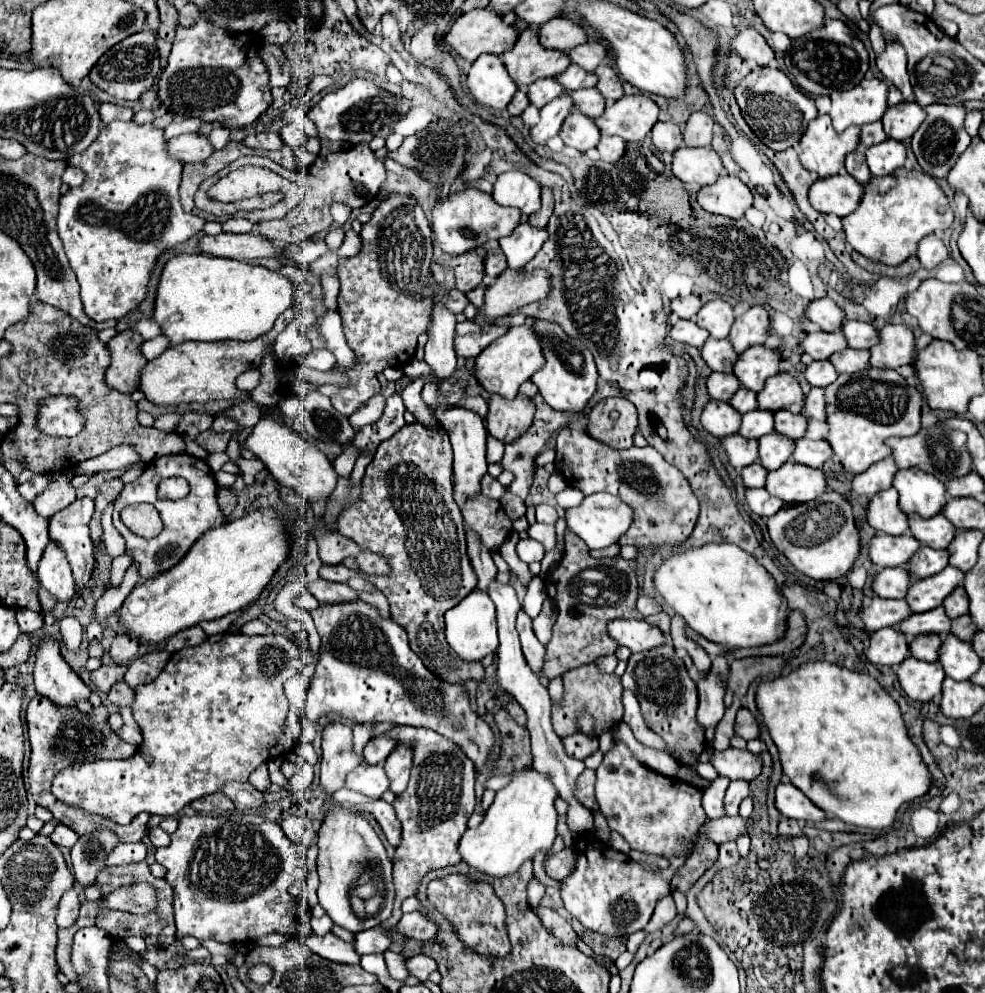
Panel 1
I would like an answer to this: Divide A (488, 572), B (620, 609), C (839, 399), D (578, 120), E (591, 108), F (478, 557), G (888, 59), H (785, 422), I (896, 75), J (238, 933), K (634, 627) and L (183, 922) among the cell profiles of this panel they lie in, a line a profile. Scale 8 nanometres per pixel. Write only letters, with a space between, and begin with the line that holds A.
A F
B
C
D
E
G I
H
J L
K

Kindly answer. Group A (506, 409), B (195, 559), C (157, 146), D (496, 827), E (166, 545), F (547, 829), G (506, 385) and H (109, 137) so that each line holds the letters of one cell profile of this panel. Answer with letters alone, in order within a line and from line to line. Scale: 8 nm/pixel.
A
B
C H
D F
E
G

